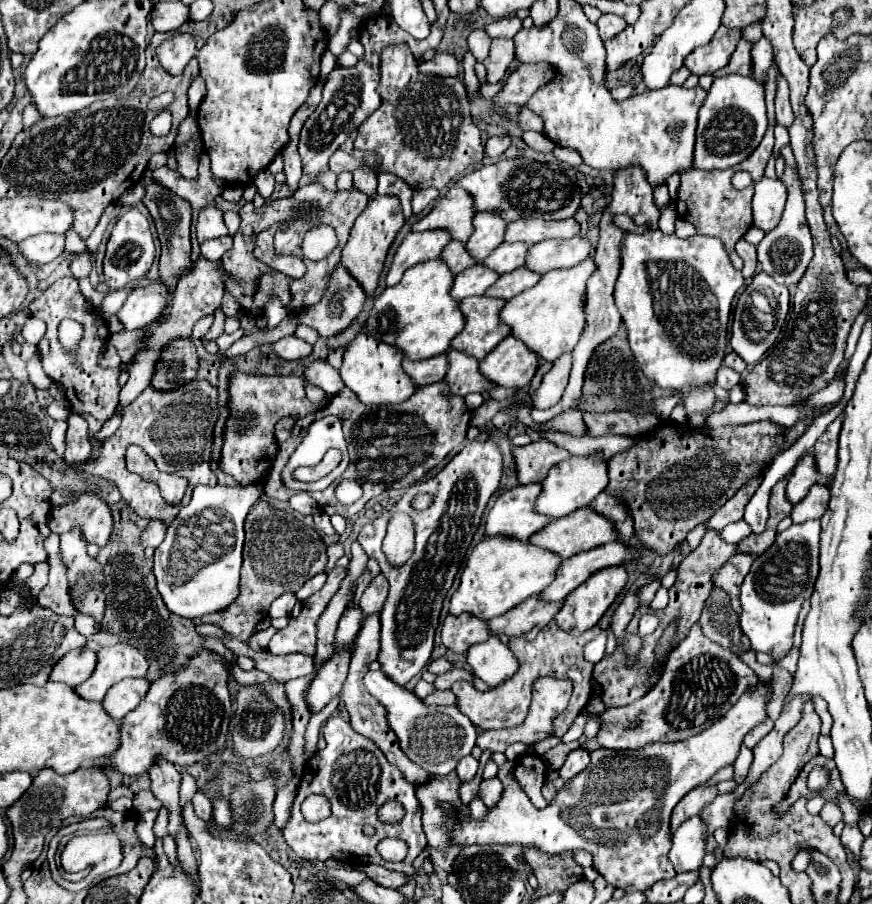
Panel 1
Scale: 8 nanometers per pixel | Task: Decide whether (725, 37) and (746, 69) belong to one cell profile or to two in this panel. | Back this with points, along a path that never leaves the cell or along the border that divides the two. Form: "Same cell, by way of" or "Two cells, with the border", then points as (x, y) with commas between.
Two cells, with the border (720, 72), (728, 65), (728, 62), (730, 62), (730, 58), (732, 57), (732, 54), (734, 53), (734, 50), (736, 50), (738, 42), (742, 37)

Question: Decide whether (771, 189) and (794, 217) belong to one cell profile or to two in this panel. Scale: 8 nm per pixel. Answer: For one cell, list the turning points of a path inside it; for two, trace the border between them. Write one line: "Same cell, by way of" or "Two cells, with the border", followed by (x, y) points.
Two cells, with the border (765, 233), (776, 229), (785, 208), (787, 190), (780, 179)

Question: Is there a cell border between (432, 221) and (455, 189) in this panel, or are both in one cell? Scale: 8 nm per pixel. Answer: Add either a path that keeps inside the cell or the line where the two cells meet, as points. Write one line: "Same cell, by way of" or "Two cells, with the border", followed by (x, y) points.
Same cell, by way of (449, 206)

